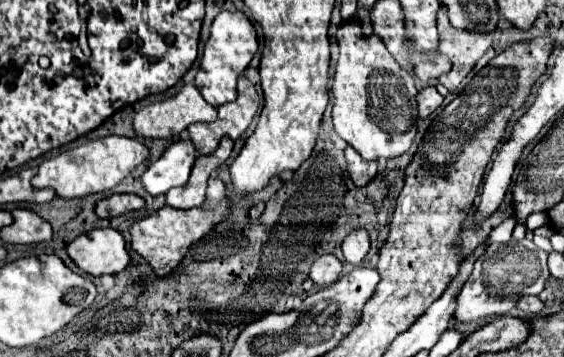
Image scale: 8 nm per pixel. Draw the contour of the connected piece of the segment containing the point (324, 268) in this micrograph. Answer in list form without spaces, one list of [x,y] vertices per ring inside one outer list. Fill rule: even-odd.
[[[323,254],[319,260],[315,260],[315,264],[311,266],[309,278],[317,284],[317,286],[329,286],[333,282],[337,282],[337,278],[343,272],[343,264],[333,256],[333,254]]]

